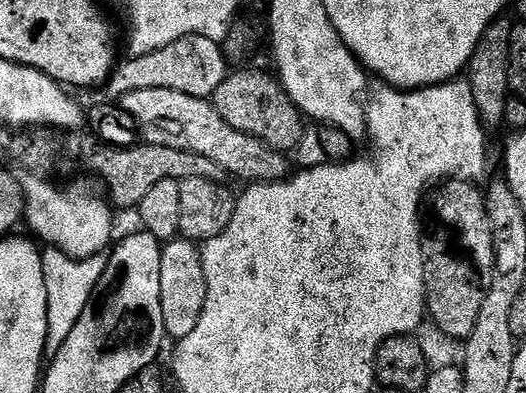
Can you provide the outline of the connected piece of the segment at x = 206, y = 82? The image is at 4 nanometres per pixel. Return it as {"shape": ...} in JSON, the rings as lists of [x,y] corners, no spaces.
{"shape":[[[190,35],[157,49],[157,53],[127,57],[111,72],[105,84],[106,98],[111,101],[122,100],[123,96],[137,89],[177,89],[177,93],[189,93],[189,97],[210,100],[217,85],[229,74],[229,60],[223,54],[220,44],[209,41],[209,37]]]}

